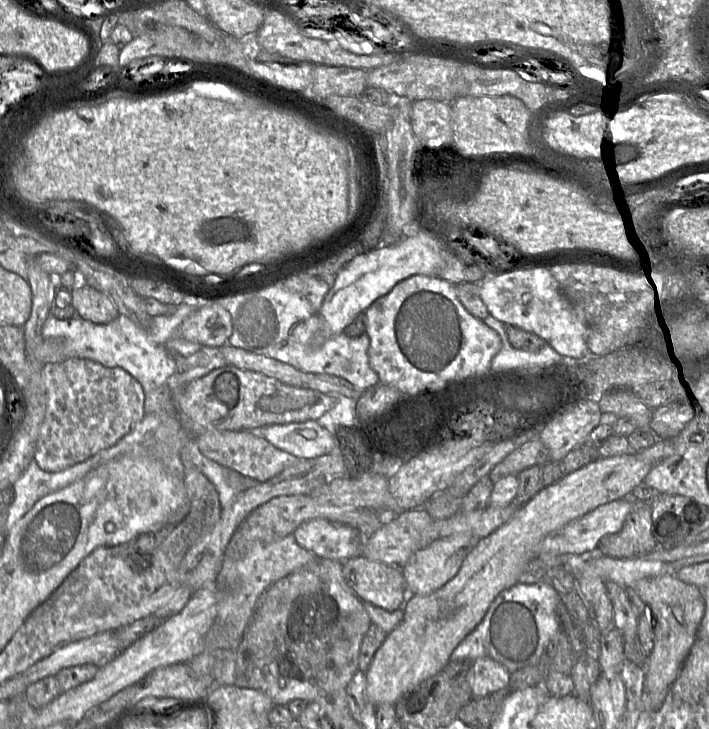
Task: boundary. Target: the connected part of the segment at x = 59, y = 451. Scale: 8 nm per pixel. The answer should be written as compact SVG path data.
M69 358L43 366L47 406L36 444L34 460L46 472L58 472L83 462L129 434L144 417L145 393L140 383L125 370L108 368L93 360Z

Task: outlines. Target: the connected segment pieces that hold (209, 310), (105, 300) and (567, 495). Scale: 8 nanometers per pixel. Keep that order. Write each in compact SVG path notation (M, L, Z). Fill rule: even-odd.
M218 304L200 308L189 315L179 326L180 337L212 348L226 345L231 334L231 315Z
M89 285L71 289L71 294L76 315L84 320L95 324L107 324L120 315L115 304L105 294Z
M676 438L657 439L651 447L640 452L600 458L565 475L560 481L543 487L528 502L520 506L508 522L486 538L480 540L471 531L464 531L439 537L416 552L401 568L408 591L408 598L402 606L403 619L386 636L365 672L366 694L369 701L375 707L383 704L394 706L403 694L442 670L458 643L483 620L494 599L503 590L518 584L524 568L539 555L541 542L546 536L599 506L630 496L633 489L644 481L652 467L673 455L675 450Z

